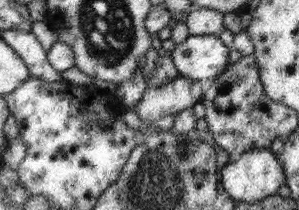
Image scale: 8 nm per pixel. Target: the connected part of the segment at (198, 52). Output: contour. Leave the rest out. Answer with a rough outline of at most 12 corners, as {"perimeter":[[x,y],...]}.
{"perimeter":[[190,35],[169,55],[179,76],[203,83],[223,73],[230,48]]}

